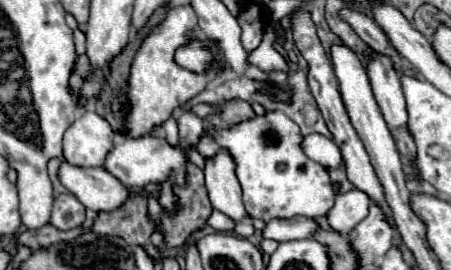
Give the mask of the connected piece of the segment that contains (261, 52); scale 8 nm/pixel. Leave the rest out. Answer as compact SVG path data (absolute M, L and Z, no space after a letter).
M269 24L269 26L265 28L265 32L263 32L261 44L247 54L249 66L259 68L259 70L265 72L267 76L269 76L269 74L275 74L275 72L289 74L289 64L287 64L287 60L273 48L273 42L275 42L275 32L273 32L273 26Z

